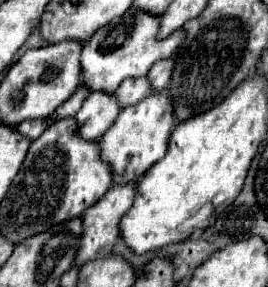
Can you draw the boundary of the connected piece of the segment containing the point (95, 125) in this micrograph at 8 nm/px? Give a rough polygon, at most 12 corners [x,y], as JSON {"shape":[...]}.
{"shape":[[88,94],[74,116],[78,134],[96,142],[120,108],[112,94]]}

